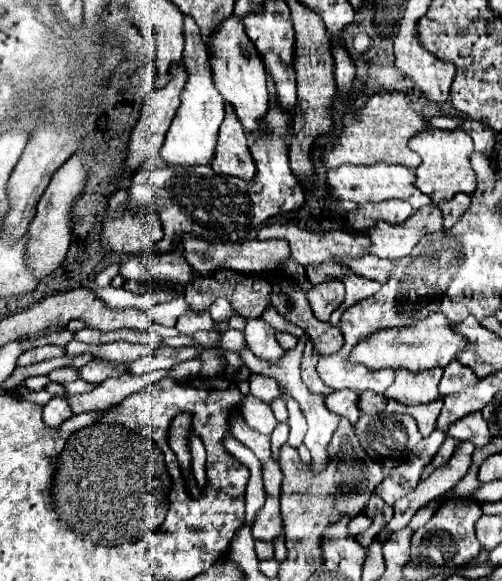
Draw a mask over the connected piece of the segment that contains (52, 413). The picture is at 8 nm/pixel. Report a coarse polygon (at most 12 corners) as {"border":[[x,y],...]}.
{"border":[[54,396],[44,406],[44,422],[58,428],[72,416],[66,398]]}

